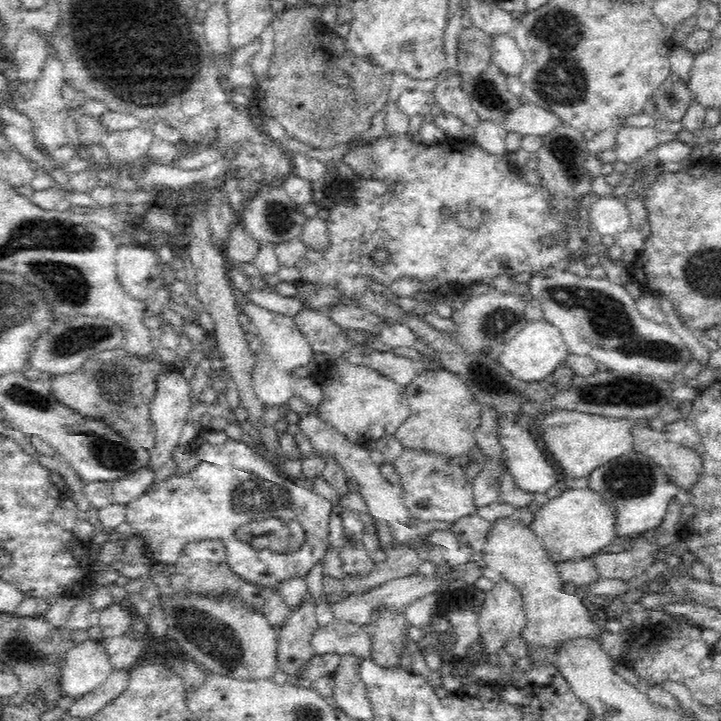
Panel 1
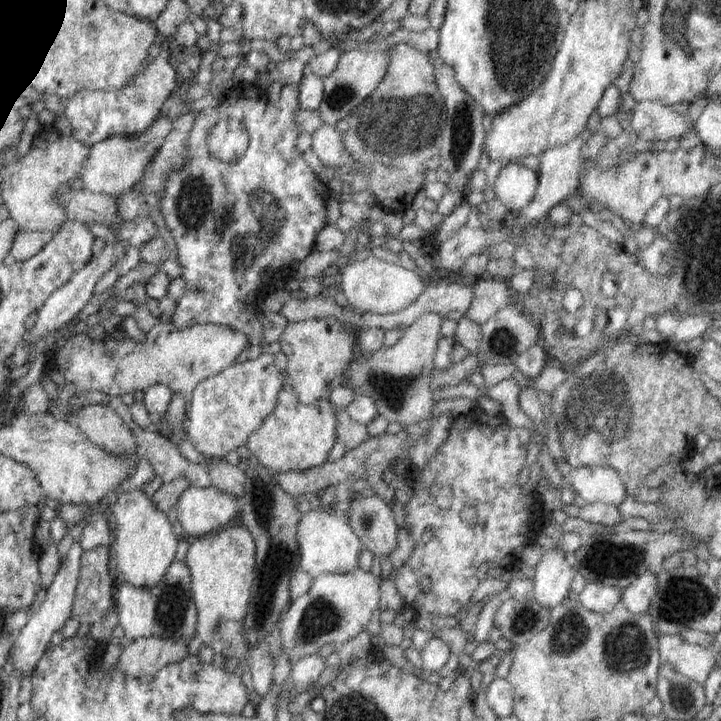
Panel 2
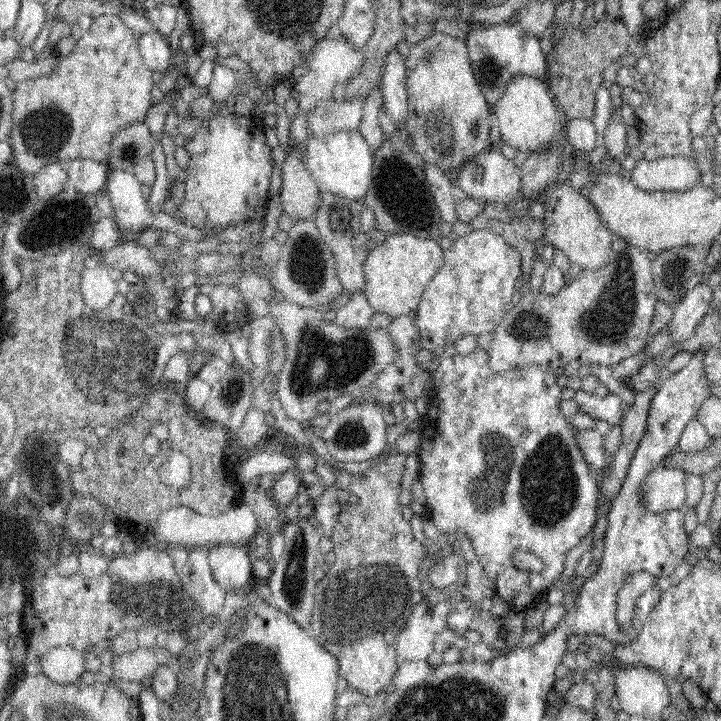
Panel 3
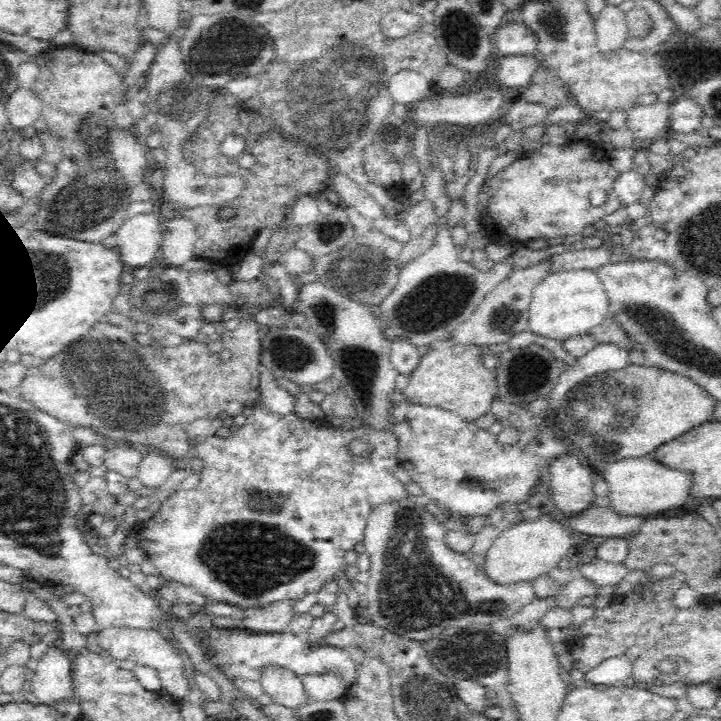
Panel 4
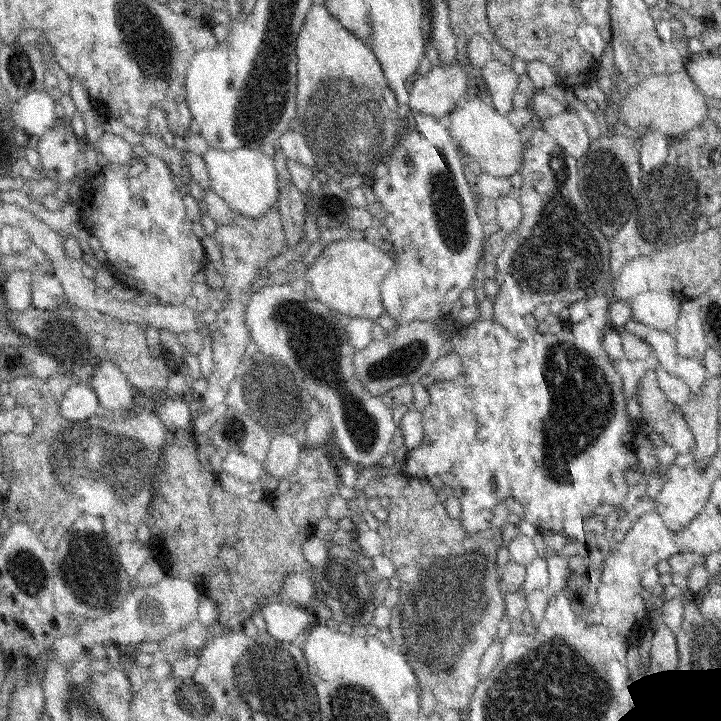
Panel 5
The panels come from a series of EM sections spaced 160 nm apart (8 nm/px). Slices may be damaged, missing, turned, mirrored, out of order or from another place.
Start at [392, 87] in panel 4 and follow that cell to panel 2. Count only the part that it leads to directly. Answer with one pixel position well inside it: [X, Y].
[600, 485]

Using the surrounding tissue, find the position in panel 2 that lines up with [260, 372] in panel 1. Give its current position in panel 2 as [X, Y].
[374, 269]

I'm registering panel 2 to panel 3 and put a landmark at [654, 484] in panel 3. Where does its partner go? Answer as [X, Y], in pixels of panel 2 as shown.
[95, 185]

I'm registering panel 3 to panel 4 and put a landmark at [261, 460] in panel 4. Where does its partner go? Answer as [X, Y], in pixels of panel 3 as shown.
[450, 469]

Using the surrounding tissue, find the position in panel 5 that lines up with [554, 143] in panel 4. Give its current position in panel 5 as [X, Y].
[108, 235]

